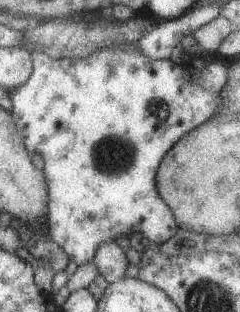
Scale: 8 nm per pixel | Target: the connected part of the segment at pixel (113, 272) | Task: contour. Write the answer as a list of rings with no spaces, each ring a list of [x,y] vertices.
[[[116,241],[103,242],[92,261],[97,266],[99,274],[109,283],[124,278],[130,265],[126,253]]]

